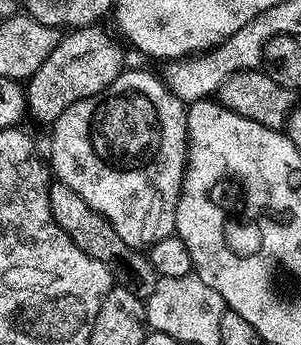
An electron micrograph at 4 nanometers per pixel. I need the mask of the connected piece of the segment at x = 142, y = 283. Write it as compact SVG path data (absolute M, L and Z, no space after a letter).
M58 182L52 183L49 206L53 210L57 226L61 226L61 230L65 230L69 238L73 238L73 242L81 246L85 254L89 254L89 258L97 258L97 262L104 264L111 271L111 279L118 287L128 288L136 298L144 302L149 298L149 294L153 294L159 276L146 255L140 249L129 246L129 242L124 242L121 234L117 234L111 223L100 212L93 210L93 206L89 206L89 202L85 202L85 198L77 194L77 190L69 190L69 186Z

